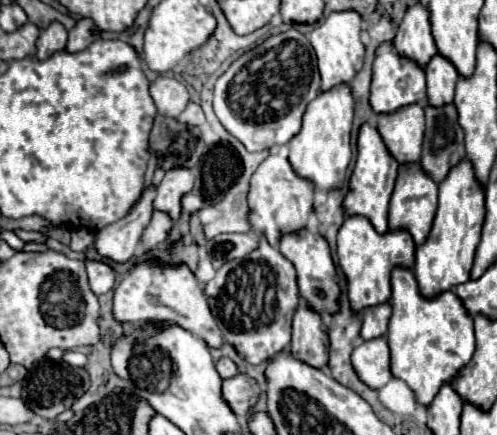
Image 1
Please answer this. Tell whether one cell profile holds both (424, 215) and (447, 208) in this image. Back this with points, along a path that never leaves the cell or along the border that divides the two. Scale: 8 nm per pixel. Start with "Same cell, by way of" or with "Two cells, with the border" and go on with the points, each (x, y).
Two cells, with the border (417, 246), (420, 246), (421, 244), (425, 243), (425, 240), (428, 238), (429, 232), (432, 230), (434, 217), (436, 216), (437, 211), (439, 184)

